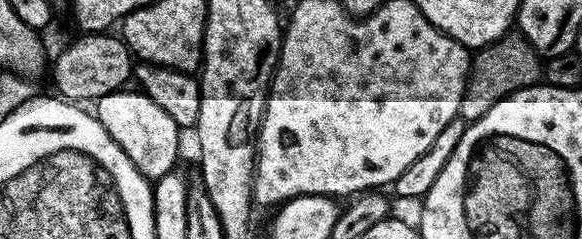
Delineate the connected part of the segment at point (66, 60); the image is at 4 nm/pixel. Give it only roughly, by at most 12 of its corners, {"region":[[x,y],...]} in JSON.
{"region":[[81,34],[52,61],[56,95],[124,89],[135,57],[120,35]]}

